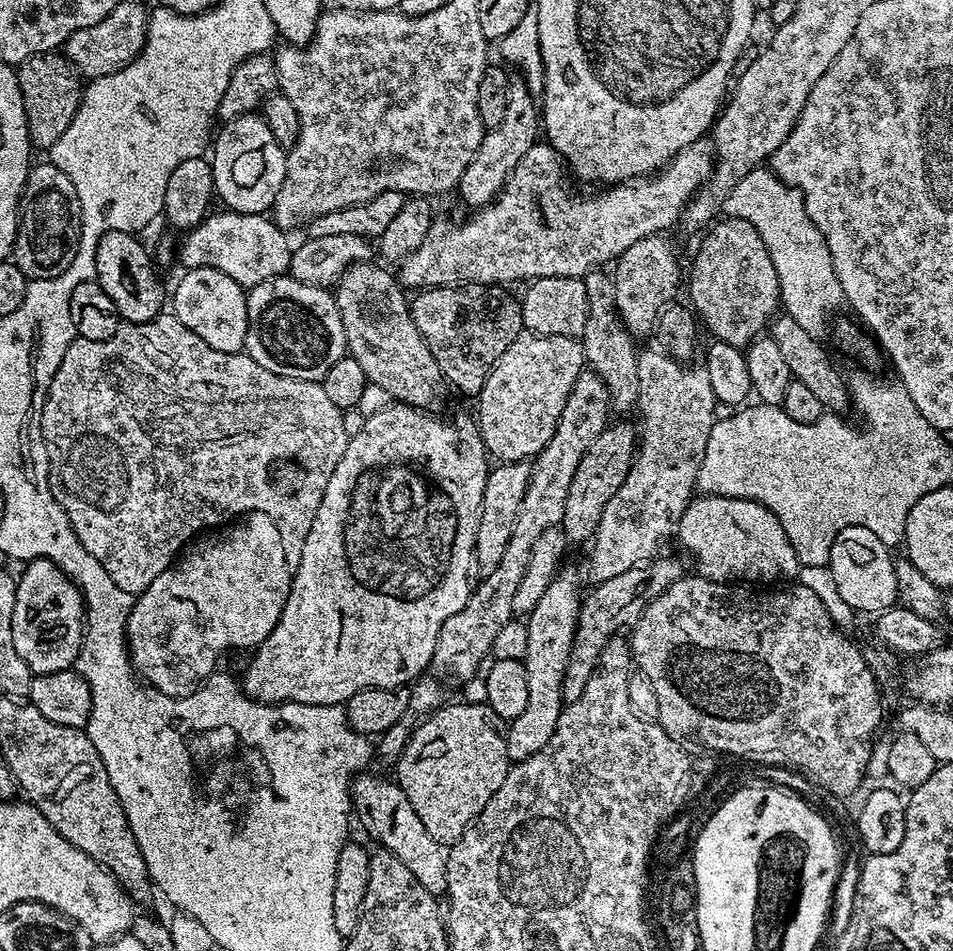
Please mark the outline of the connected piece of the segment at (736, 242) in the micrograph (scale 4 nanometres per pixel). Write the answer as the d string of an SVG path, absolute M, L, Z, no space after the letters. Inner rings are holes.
M720 218L704 234L704 241L692 260L692 269L686 272L687 303L715 339L747 349L781 311L778 274L758 230L750 222Z

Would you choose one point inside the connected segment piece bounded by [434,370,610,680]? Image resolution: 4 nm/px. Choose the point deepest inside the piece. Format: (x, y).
(468, 635)

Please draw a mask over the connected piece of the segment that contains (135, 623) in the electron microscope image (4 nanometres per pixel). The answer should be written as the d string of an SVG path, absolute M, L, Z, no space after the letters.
M245 512L233 520L233 524L228 522L197 535L179 559L135 597L126 629L128 655L135 675L157 692L177 698L190 695L217 671L216 663L223 652L231 648L252 650L263 642L286 606L294 572L282 554L282 534L278 534L274 518L261 512Z

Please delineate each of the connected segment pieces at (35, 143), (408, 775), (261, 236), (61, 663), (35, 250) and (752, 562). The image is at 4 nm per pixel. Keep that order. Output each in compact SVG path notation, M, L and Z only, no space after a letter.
M55 51L41 52L39 56L26 58L16 68L16 77L20 83L22 102L26 110L29 145L33 149L51 150L54 142L58 142L58 138L66 134L66 126L70 126L78 110L82 95L82 84L79 84L81 81L65 57Z
M445 703L423 721L420 729L413 731L408 745L402 750L400 759L395 761L395 783L405 792L415 814L422 820L422 826L438 843L451 846L462 838L462 834L472 825L476 815L494 798L498 786L506 778L510 761L507 756L505 733L496 729L497 721L487 703L451 704Z
M224 210L221 213L221 216L212 214L205 219L204 232L192 229L196 234L192 244L200 248L200 252L192 252L192 268L208 268L208 260L212 260L212 265L220 264L220 270L228 268L228 276L245 290L260 284L264 279L283 276L291 269L294 248L288 245L283 227L254 212Z
M29 560L23 565L24 573L19 573L16 582L16 597L14 598L14 650L22 654L22 662L35 675L50 674L51 672L66 672L75 665L80 645L84 642L86 627L86 609L84 597L71 576L67 576L52 560Z
M44 162L29 171L24 191L20 193L20 207L18 209L18 223L16 226L16 242L14 245L14 263L18 270L29 281L34 279L50 279L63 270L75 256L76 245L80 240L80 208L76 205L76 191L74 182L58 166L51 162Z
M700 494L700 497L696 496L688 501L679 516L676 536L680 539L681 546L686 551L692 552L693 558L696 559L695 571L714 583L755 582L760 586L772 586L777 582L791 581L791 576L796 571L801 571L801 562L796 557L790 538L786 538L786 530L782 530L782 522L778 522L775 514L766 506L759 504L757 500Z

